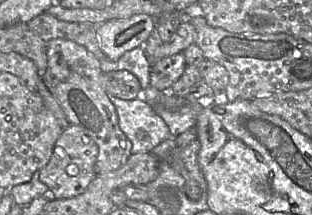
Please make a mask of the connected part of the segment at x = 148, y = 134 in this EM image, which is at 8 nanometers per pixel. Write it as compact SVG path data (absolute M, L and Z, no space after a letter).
M108 93L108 97L117 111L120 129L132 143L132 154L151 152L171 137L167 123L142 96L124 100Z

